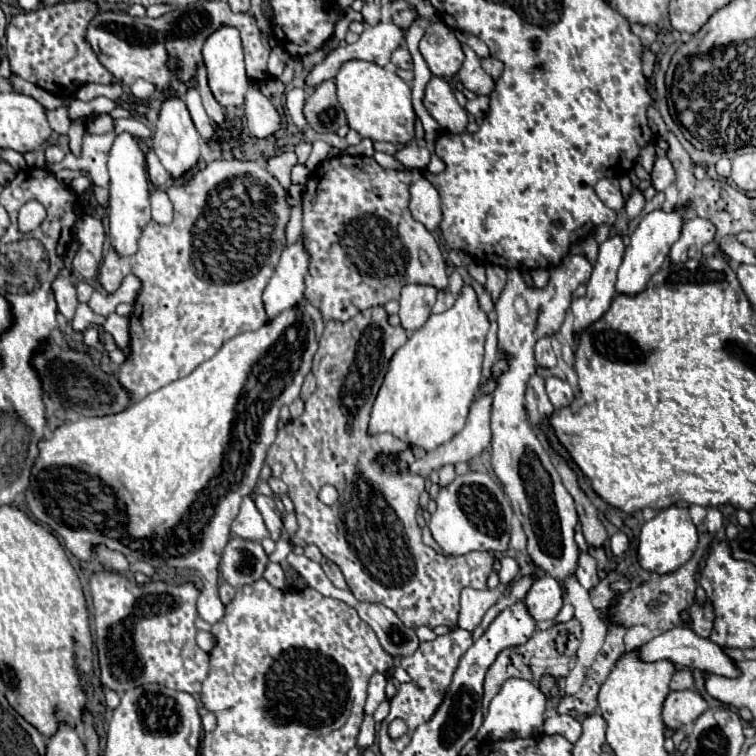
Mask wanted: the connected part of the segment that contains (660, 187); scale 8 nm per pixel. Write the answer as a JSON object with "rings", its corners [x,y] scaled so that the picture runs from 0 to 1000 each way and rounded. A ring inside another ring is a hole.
{"rings":[[[873,202],[865,213],[862,245],[865,245],[868,253],[878,253],[889,239],[892,239],[892,221],[889,221],[886,210],[878,202]]]}

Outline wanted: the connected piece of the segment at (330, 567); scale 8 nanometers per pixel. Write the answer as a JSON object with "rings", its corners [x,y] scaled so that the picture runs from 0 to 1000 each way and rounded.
{"rings":[[[426,739],[426,753],[429,753],[429,758],[434,761],[434,766],[444,774],[444,776],[450,776],[450,779],[460,779],[458,776],[458,769],[455,769],[455,763],[452,763],[452,755],[439,745],[439,742],[434,742],[434,739]]]}

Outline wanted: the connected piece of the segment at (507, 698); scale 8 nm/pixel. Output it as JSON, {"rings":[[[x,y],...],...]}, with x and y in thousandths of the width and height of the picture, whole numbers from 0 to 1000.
{"rings":[[[672,898],[659,919],[651,925],[646,935],[646,946],[640,948],[638,962],[630,970],[632,980],[664,980],[680,975],[714,975],[720,959],[720,938],[722,922],[714,911],[709,911],[701,901],[693,898]]]}

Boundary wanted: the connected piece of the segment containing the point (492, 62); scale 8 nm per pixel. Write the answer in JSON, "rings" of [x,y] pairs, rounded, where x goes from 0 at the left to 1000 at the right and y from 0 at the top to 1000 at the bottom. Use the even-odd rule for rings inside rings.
{"rings":[[[648,75],[648,78],[638,78],[638,91],[656,107],[661,99],[664,99],[664,94],[667,94],[667,86],[659,81],[659,78],[653,78],[653,75]]]}

